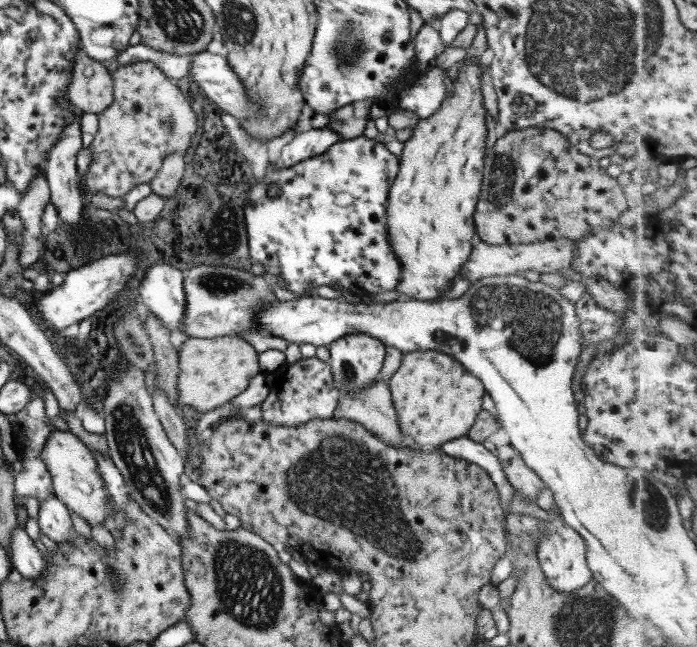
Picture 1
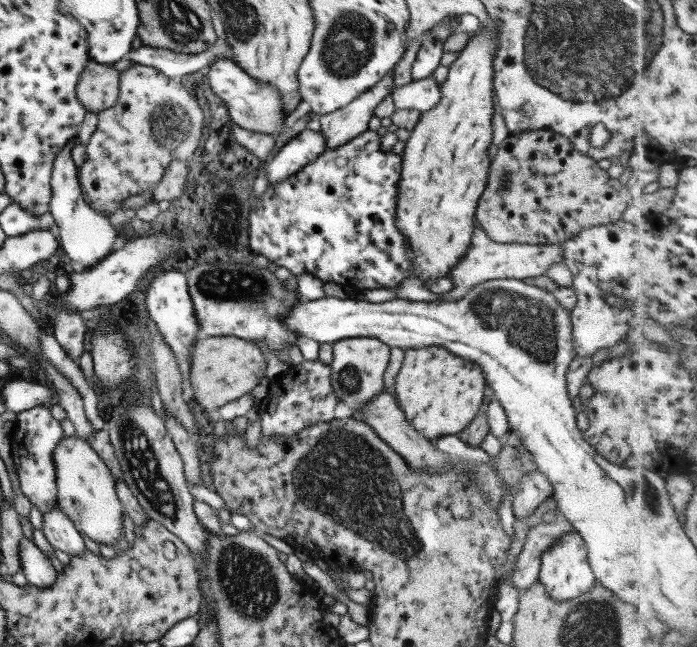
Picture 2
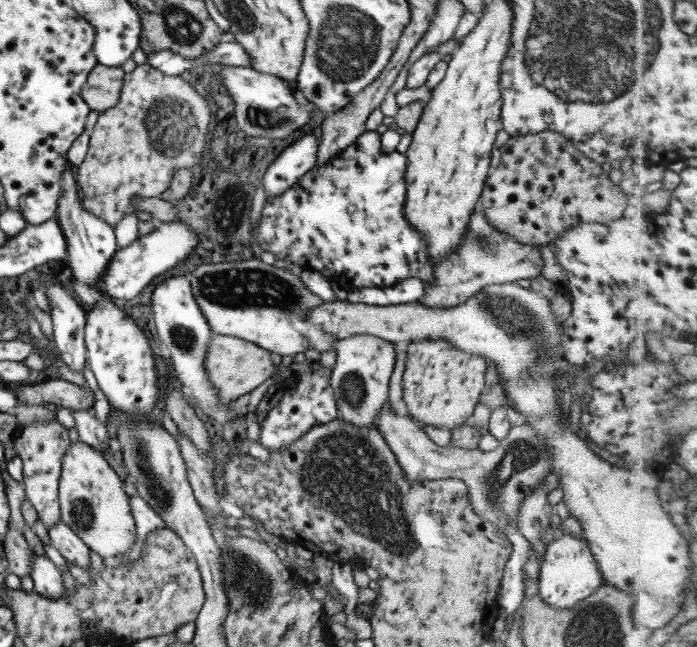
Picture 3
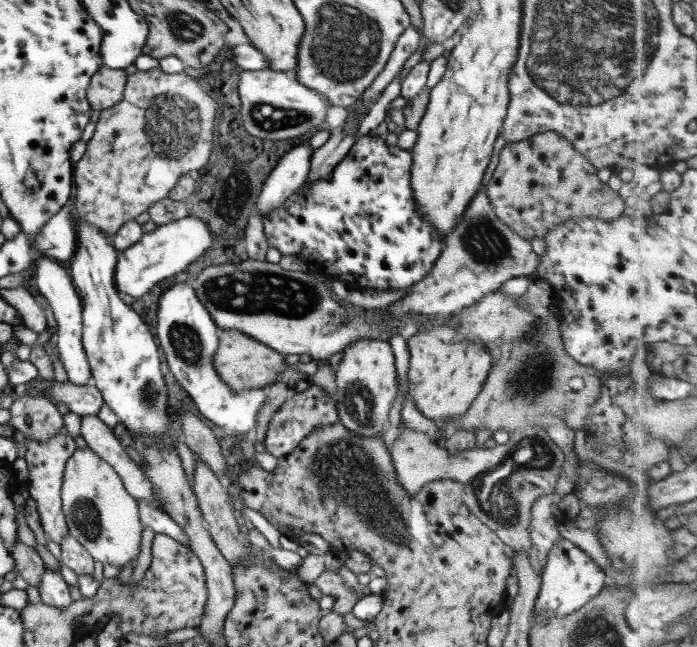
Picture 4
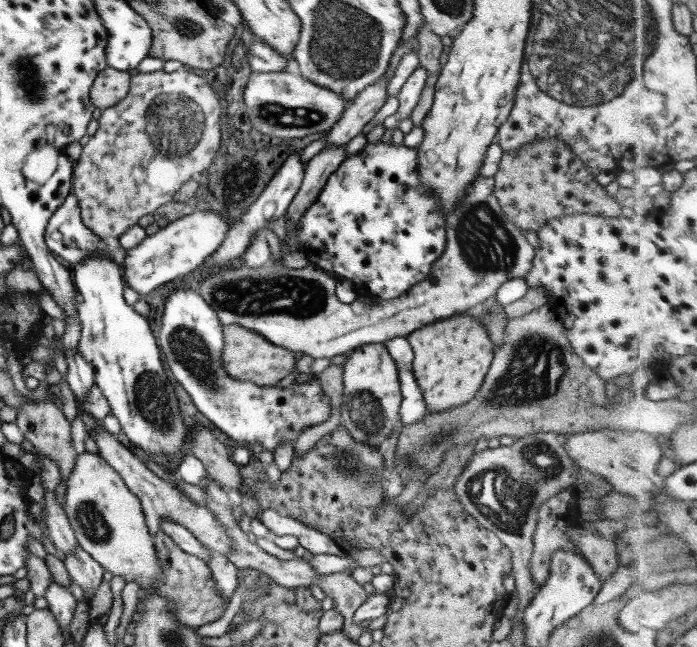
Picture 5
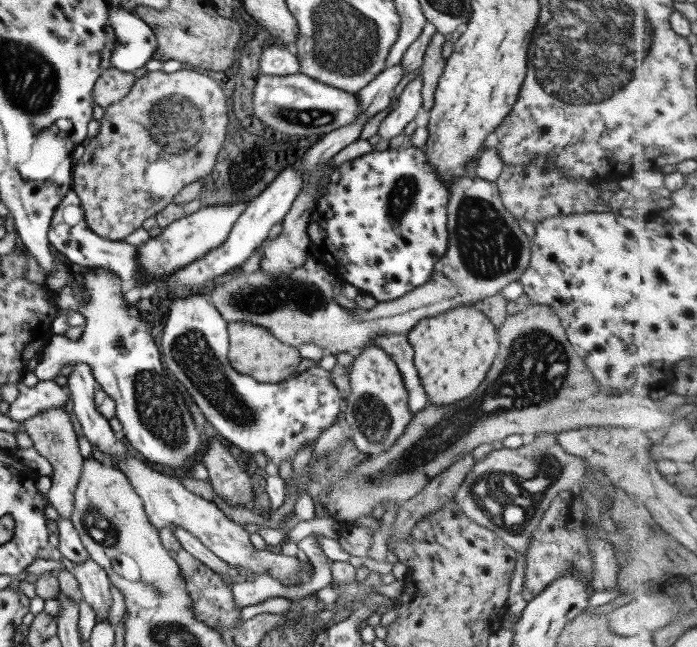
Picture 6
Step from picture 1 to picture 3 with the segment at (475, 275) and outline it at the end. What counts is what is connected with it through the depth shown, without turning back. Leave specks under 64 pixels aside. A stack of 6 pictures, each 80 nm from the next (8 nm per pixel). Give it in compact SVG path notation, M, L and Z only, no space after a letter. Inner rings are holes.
M478 206L470 214L461 242L441 262L432 267L434 280L424 282L424 293L416 303L431 308L449 308L481 291L490 284L510 283L519 279L531 279L541 272L543 260L536 246L523 245L508 234L499 232L484 218Z

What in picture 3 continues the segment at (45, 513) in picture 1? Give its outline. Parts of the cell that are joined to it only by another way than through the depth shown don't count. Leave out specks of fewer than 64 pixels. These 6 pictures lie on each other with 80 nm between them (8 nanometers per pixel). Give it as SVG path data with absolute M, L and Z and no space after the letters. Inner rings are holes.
M61 519L48 528L47 536L50 545L58 550L64 560L79 568L85 568L89 564L89 549Z

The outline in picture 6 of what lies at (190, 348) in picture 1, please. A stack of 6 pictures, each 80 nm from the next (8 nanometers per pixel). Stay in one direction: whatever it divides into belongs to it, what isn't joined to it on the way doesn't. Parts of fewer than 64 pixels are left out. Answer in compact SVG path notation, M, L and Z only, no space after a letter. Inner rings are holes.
M250 322L227 323L227 359L237 373L247 375L260 384L276 384L289 378L300 361L297 347L287 347L279 343L266 328L255 326Z

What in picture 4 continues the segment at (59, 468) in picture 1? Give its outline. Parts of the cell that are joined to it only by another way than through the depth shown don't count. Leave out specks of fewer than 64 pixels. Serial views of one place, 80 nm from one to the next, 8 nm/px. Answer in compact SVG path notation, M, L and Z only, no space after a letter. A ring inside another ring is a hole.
M75 447L65 461L60 501L68 533L93 560L116 566L120 570L131 564L131 560L136 560L142 530L137 499L125 491L111 465L91 449Z

